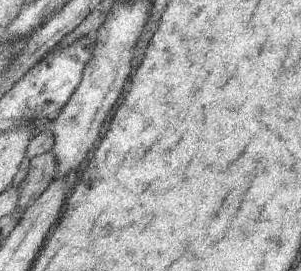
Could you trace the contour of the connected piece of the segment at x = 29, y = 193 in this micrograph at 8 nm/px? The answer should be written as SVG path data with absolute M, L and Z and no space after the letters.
M52 152L42 154L30 160L27 175L19 185L20 201L16 211L26 211L44 191L50 187L58 173L58 159Z

